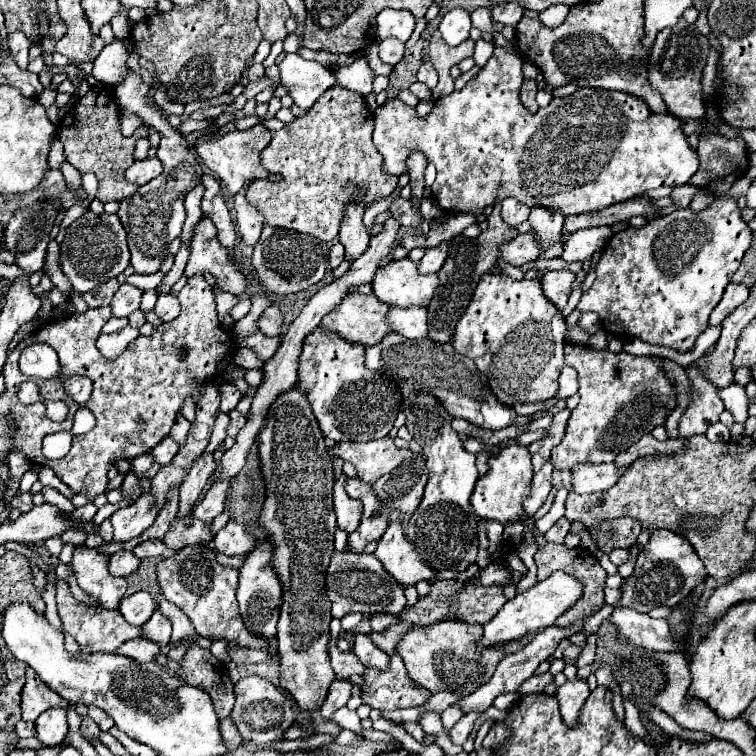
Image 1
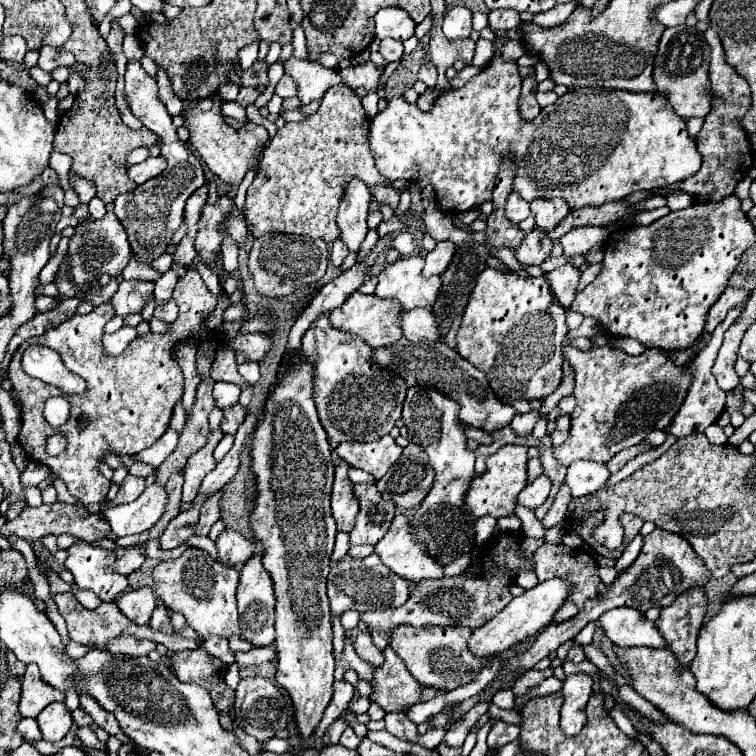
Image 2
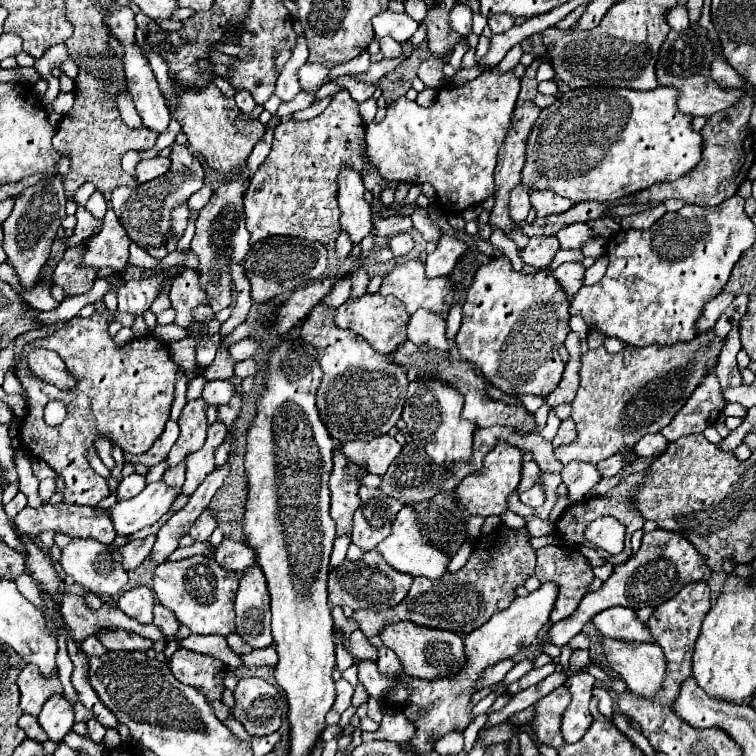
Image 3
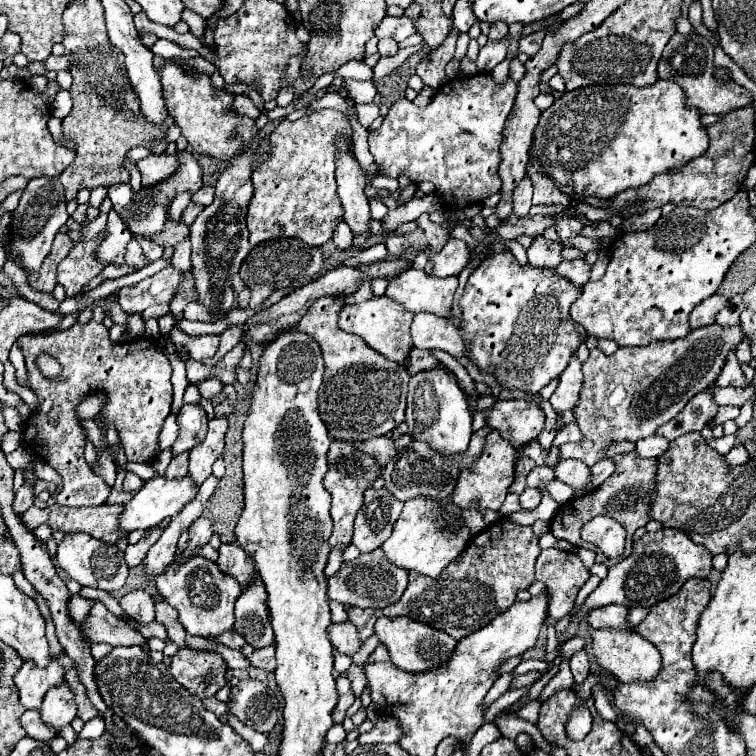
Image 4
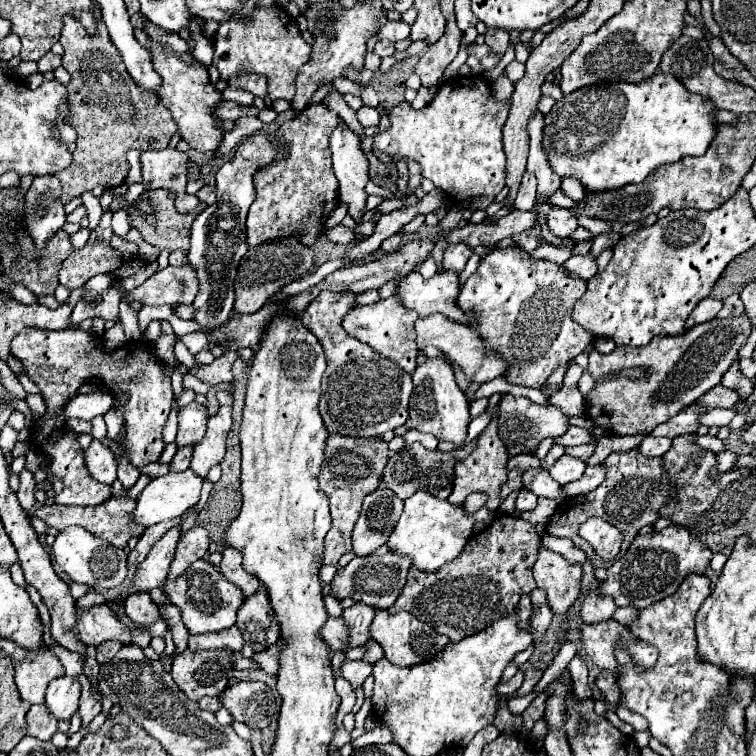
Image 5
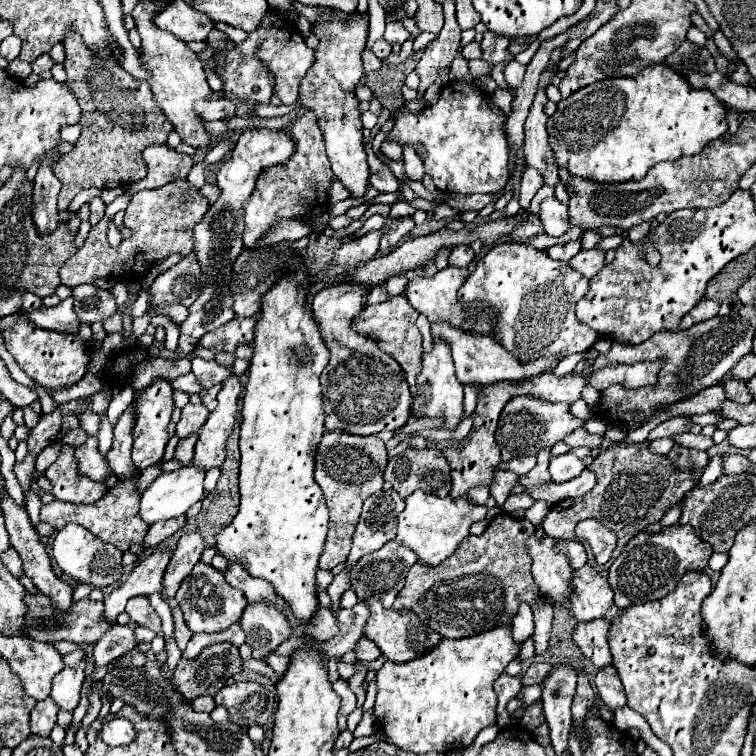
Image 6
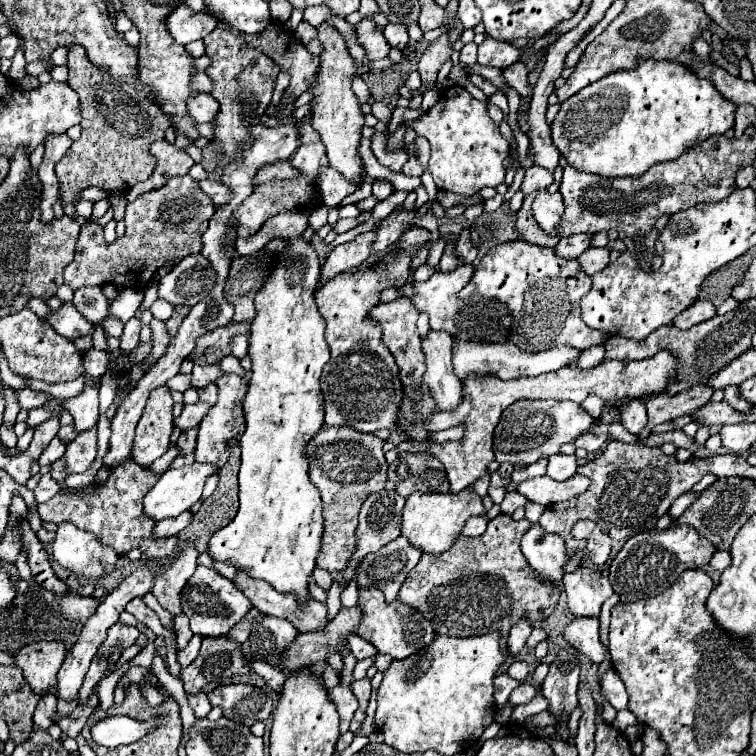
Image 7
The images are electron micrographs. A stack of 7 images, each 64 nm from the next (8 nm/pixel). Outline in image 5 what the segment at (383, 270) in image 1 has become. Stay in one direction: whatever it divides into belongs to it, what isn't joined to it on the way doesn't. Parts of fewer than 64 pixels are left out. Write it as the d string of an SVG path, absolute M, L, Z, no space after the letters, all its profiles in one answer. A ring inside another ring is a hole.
M448 270L434 274L430 280L424 280L420 272L410 272L404 280L398 282L396 294L402 298L406 308L414 308L422 318L430 314L444 314L452 322L470 326L474 316L458 308L458 292L458 274Z

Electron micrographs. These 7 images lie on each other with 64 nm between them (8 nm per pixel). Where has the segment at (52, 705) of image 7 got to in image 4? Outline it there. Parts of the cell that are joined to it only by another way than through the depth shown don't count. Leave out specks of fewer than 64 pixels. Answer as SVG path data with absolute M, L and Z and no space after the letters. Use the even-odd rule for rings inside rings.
M26 710L26 712L22 714L20 722L22 722L26 734L28 734L30 738L34 738L34 740L48 742L48 740L52 740L52 738L56 736L56 730L50 728L50 726L46 726L46 724L42 722L38 710Z

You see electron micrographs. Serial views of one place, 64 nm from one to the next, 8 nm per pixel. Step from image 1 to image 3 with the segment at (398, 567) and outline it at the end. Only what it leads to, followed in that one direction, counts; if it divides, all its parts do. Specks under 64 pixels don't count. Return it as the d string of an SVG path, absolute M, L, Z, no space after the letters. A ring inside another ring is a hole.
M412 504L404 506L398 512L398 516L396 516L396 520L392 524L392 534L386 540L382 540L382 544L378 546L378 550L380 550L380 554L384 556L384 560L392 568L396 568L400 572L406 572L410 576L426 576L430 580L438 580L446 572L446 566L452 560L452 556L448 552L440 550L438 546L434 546L434 542L430 542L424 536L422 524L418 522L418 512L414 510Z

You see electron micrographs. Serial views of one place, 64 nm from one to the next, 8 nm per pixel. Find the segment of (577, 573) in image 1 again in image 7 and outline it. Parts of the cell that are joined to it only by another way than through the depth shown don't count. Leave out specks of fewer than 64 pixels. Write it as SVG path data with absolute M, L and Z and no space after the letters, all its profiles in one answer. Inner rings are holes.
M532 524L520 540L520 548L530 566L554 584L560 584L564 572L562 566L568 562L564 540L558 534L550 534L540 524Z

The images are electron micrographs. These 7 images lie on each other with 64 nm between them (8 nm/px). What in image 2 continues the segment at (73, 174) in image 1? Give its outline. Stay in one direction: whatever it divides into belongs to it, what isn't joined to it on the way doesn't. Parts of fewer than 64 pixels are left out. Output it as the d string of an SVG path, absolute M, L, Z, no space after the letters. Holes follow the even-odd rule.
M70 174L70 182L72 182L74 192L78 194L78 198L80 198L82 204L86 204L88 200L92 200L92 198L96 196L96 188L94 188L88 180L76 180L76 178Z

